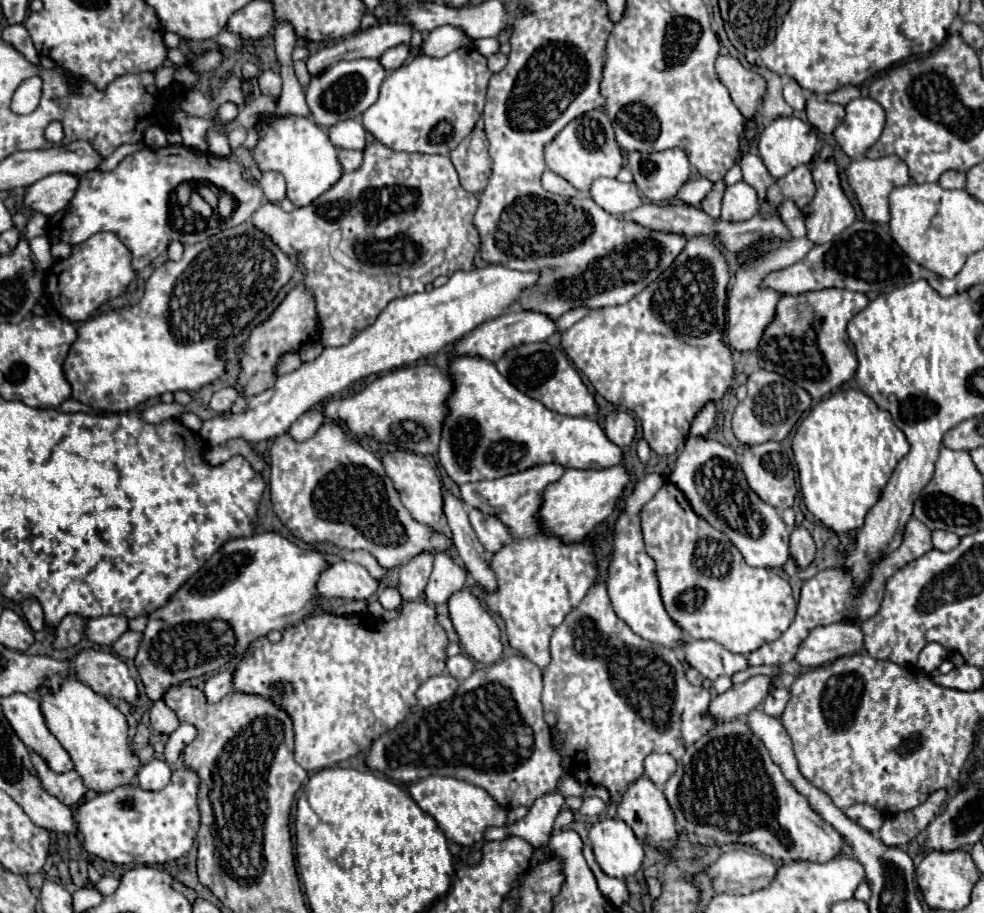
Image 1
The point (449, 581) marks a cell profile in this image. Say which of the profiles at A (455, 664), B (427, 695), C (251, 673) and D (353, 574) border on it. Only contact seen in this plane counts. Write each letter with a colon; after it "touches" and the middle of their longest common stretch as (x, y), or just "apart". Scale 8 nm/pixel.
A: apart
B: apart
C: touches (429, 602)
D: apart

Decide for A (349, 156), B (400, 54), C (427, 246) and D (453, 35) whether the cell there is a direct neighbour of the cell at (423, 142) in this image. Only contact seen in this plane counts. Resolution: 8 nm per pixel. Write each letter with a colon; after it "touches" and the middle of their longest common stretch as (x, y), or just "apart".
A: apart
B: touches (397, 68)
C: touches (408, 151)
D: touches (444, 55)

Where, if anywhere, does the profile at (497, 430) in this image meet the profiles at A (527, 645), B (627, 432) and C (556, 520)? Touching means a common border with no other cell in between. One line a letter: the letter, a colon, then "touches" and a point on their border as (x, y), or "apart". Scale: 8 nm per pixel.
A: touches (514, 473)
B: touches (609, 438)
C: touches (593, 469)

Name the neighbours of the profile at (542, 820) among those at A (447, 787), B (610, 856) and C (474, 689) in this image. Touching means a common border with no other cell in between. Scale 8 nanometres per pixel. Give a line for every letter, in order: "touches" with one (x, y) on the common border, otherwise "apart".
A: touches (490, 827)
B: apart
C: touches (542, 795)

